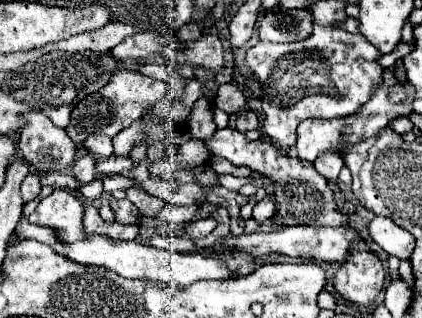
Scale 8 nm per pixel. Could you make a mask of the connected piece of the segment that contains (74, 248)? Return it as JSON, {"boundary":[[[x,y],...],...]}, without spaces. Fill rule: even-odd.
{"boundary":[[[21,218],[17,226],[17,238],[35,238],[47,246],[53,246],[55,252],[79,262],[79,264],[91,264],[91,266],[103,266],[107,270],[113,270],[125,278],[145,278],[153,282],[165,282],[165,284],[179,284],[179,286],[189,286],[197,280],[229,280],[235,278],[235,270],[229,268],[221,258],[215,256],[205,256],[205,254],[175,254],[167,252],[161,248],[145,246],[139,242],[111,242],[107,236],[97,236],[97,234],[87,234],[83,242],[73,242],[67,246],[65,242],[59,242],[55,238],[55,230],[47,230],[35,224],[29,224],[27,218]]]}

